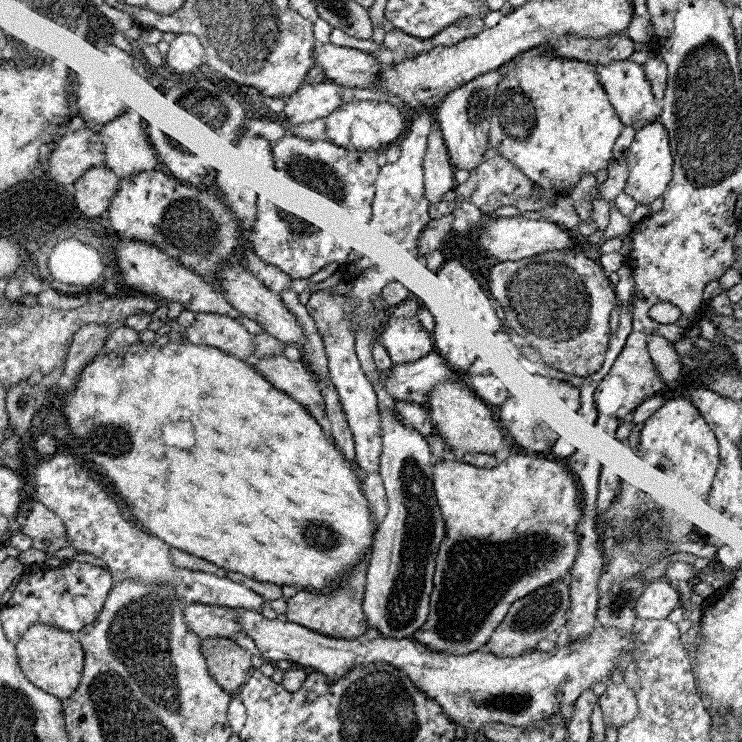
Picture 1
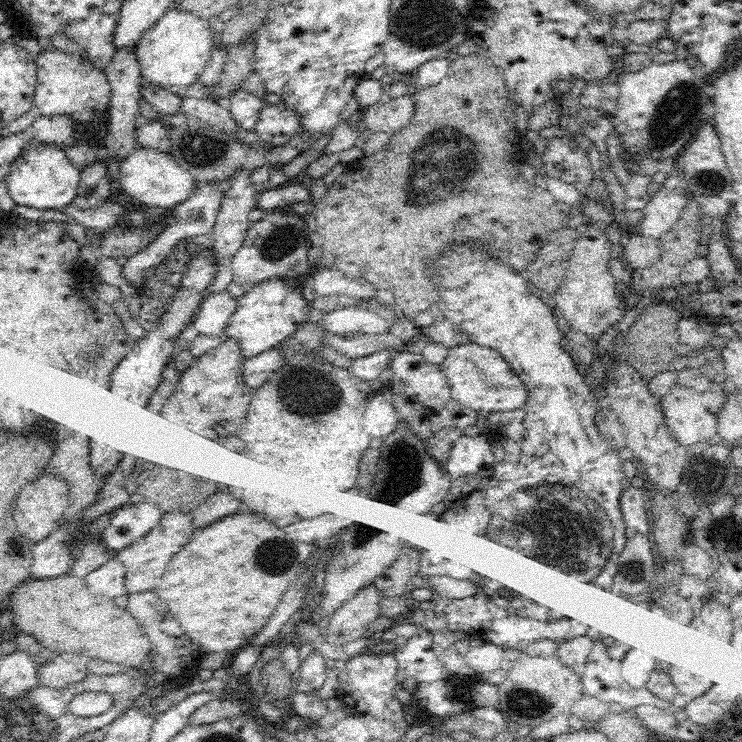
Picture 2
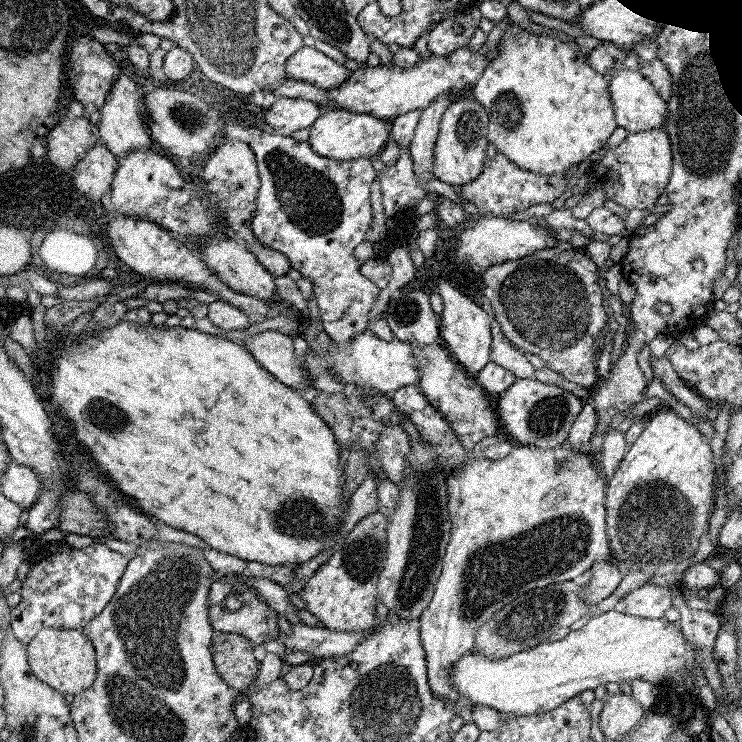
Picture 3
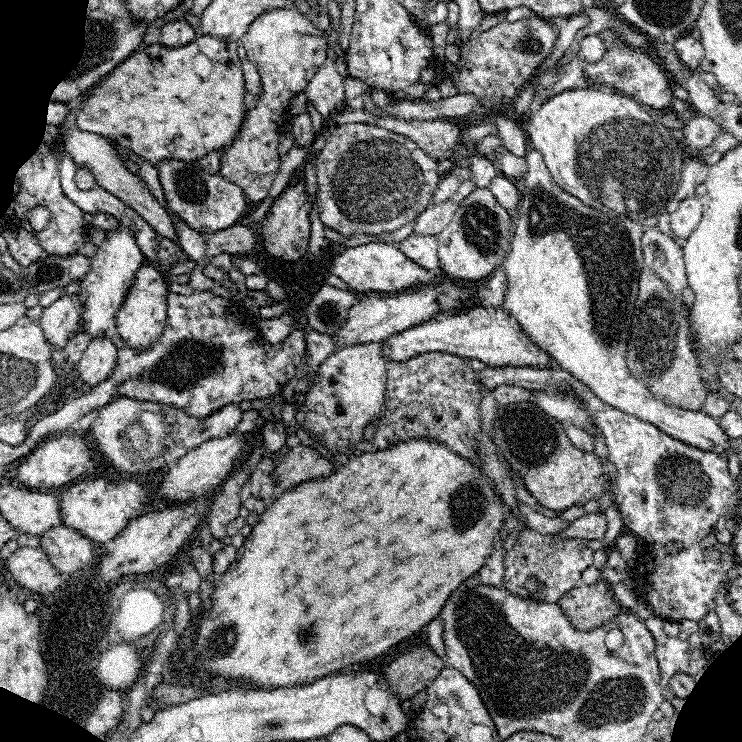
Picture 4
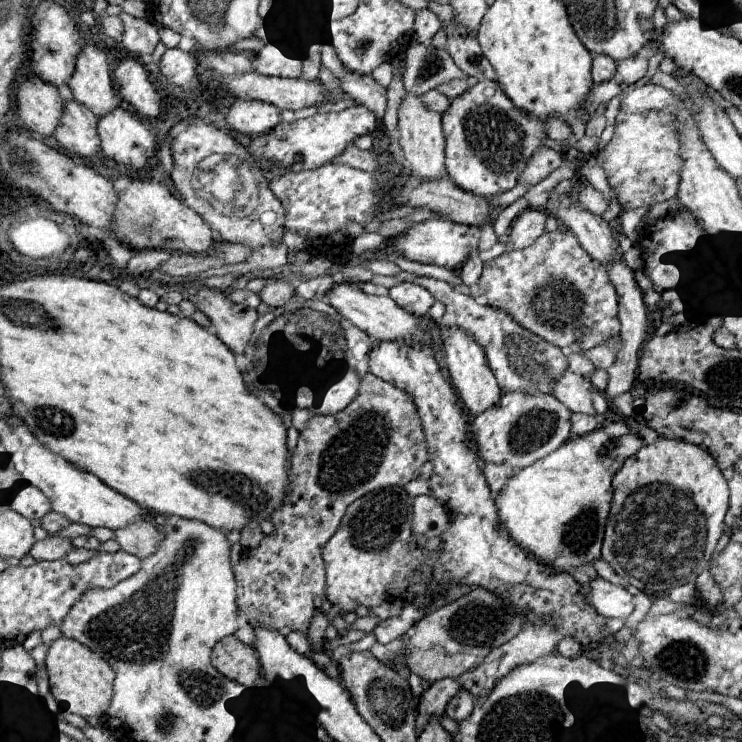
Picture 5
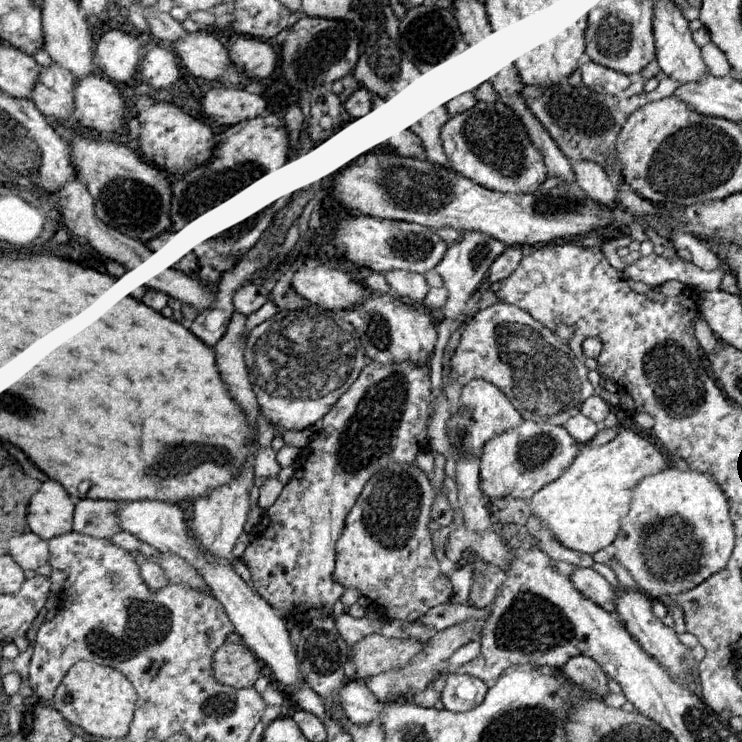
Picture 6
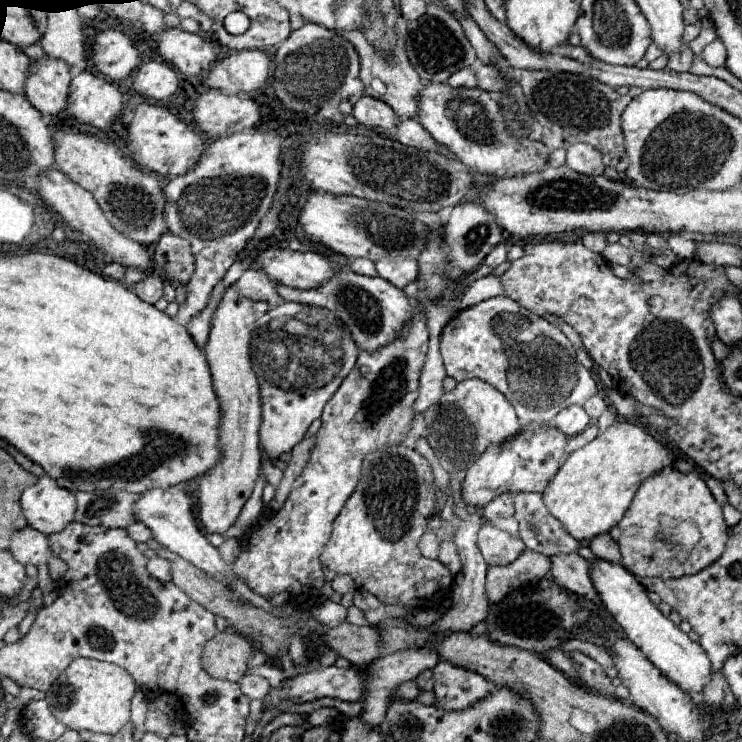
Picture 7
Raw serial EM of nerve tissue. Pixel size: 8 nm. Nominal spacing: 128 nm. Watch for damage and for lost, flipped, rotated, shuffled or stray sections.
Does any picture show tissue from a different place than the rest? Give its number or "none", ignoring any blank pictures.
2

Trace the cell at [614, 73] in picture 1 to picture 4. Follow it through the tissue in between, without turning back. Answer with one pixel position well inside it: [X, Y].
[229, 16]

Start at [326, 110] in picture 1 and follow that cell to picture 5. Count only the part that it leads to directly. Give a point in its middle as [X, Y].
[252, 118]

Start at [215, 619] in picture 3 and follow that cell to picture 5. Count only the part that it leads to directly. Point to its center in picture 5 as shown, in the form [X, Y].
[377, 442]

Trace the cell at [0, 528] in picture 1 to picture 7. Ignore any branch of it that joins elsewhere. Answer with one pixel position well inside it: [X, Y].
[31, 547]

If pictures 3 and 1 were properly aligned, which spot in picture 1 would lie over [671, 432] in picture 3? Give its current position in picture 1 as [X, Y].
[677, 424]

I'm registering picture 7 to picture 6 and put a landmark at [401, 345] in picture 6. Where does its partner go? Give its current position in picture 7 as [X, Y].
[396, 337]

